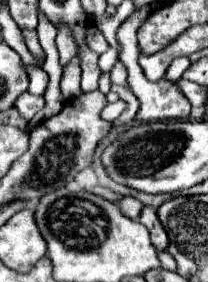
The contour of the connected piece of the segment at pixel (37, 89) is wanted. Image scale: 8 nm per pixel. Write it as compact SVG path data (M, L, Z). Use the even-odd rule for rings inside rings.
M26 67L26 71L28 71L28 75L30 75L30 87L28 87L28 91L30 91L32 95L44 95L46 85L48 85L48 75L46 75L42 69L32 71L32 67Z

